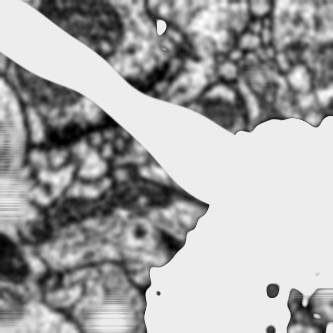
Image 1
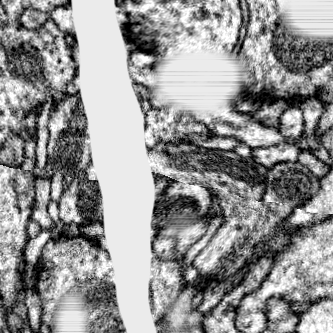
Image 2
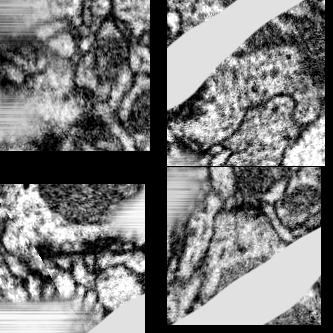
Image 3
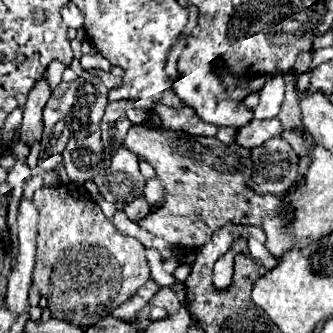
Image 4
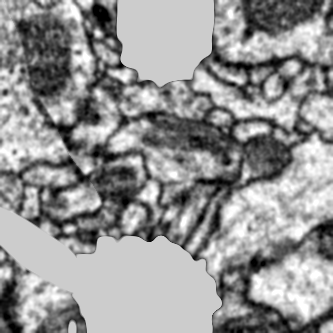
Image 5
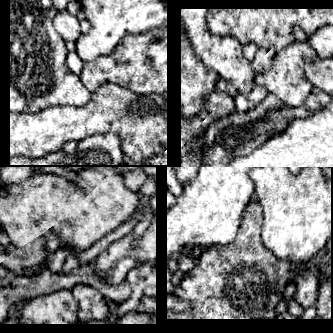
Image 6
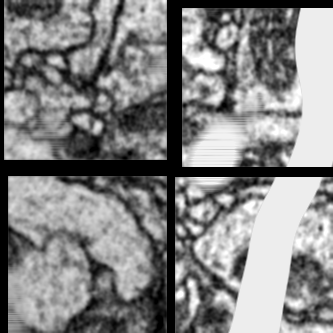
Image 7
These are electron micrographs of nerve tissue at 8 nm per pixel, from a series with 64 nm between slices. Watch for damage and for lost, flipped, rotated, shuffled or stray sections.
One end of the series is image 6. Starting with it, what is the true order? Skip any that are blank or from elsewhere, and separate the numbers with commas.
6, 7, 5, 2, 4, 1, 3

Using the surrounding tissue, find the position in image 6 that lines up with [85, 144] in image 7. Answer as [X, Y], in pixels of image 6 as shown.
[257, 120]

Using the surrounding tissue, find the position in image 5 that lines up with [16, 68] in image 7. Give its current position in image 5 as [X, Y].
[314, 71]

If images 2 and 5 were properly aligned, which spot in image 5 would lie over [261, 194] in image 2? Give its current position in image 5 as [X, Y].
[236, 169]

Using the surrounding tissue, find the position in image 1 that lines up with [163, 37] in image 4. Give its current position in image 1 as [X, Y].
[180, 26]

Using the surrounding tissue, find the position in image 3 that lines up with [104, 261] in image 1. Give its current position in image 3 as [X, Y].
[251, 103]

